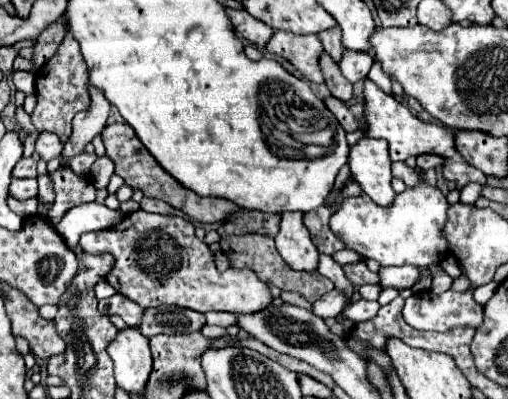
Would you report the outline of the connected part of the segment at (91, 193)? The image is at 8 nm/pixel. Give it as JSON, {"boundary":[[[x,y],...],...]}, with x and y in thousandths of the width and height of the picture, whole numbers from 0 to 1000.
{"boundary":[[[112,424],[100,444],[112,484],[104,524],[96,529],[104,564],[112,564],[124,534],[132,534],[140,519],[187,504],[187,469],[175,454],[156,449],[140,424]]]}

